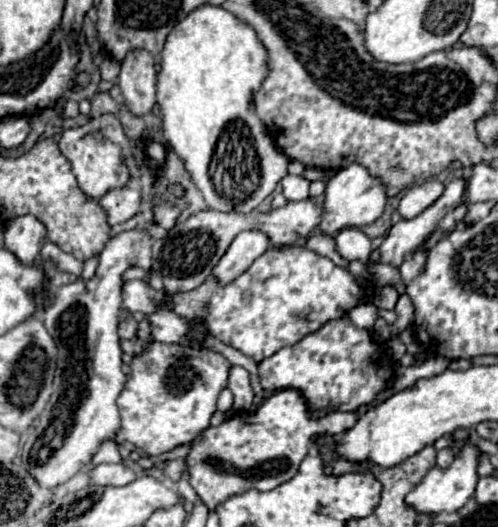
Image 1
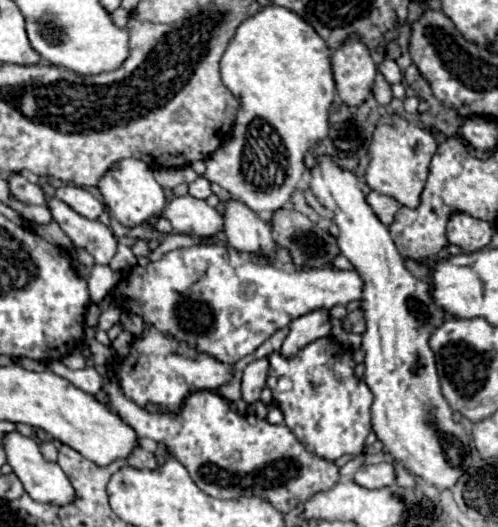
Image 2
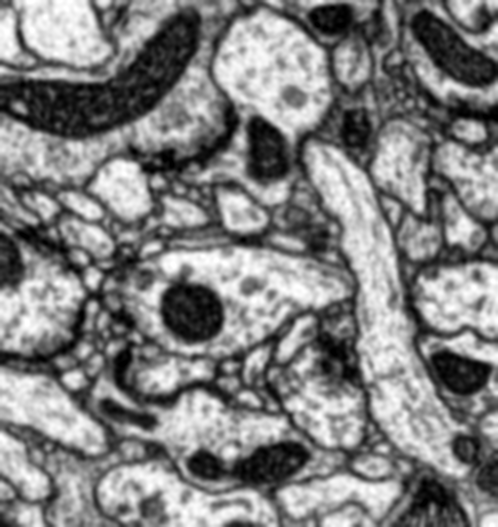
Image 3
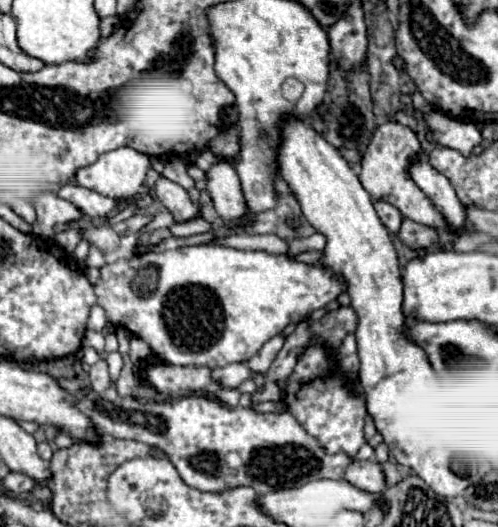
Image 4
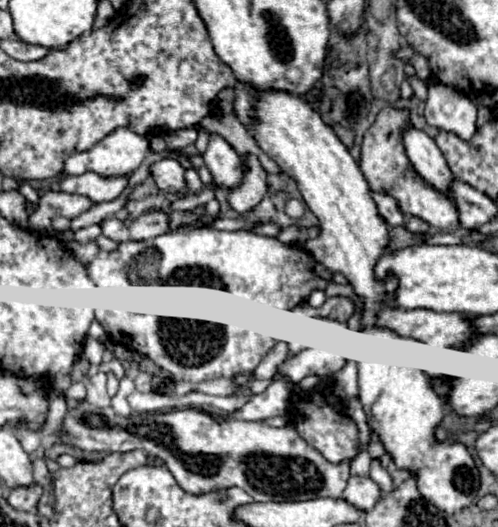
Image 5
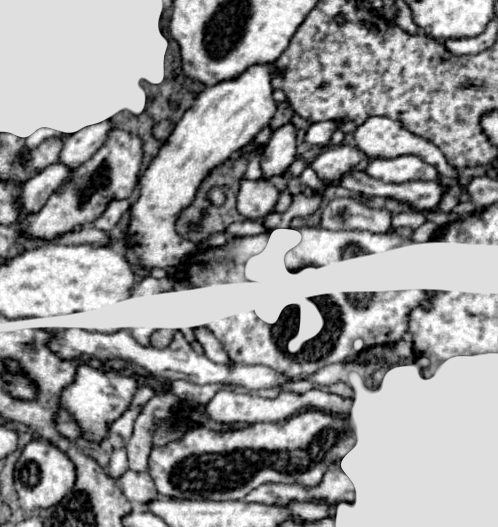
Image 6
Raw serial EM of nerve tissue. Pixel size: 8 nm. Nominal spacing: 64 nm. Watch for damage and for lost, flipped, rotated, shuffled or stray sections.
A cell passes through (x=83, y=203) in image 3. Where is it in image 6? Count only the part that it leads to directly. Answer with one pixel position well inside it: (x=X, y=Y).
(x=398, y=171)

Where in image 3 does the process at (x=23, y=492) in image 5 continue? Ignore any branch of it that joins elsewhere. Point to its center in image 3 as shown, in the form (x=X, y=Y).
(x=0, y=489)

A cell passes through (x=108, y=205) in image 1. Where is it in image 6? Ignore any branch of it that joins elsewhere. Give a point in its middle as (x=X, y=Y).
(x=108, y=220)

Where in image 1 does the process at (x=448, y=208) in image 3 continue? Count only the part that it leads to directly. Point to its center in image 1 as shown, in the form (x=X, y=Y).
(x=24, y=236)

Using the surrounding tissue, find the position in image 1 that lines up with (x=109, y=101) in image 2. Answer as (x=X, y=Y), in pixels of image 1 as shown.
(x=389, y=91)

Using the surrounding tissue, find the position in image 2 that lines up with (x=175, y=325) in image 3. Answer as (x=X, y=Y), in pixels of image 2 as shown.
(x=178, y=330)

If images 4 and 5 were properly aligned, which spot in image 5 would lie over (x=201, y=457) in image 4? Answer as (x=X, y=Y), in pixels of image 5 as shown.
(x=200, y=464)

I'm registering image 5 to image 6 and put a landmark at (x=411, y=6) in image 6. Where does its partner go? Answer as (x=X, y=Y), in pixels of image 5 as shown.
(x=86, y=9)

